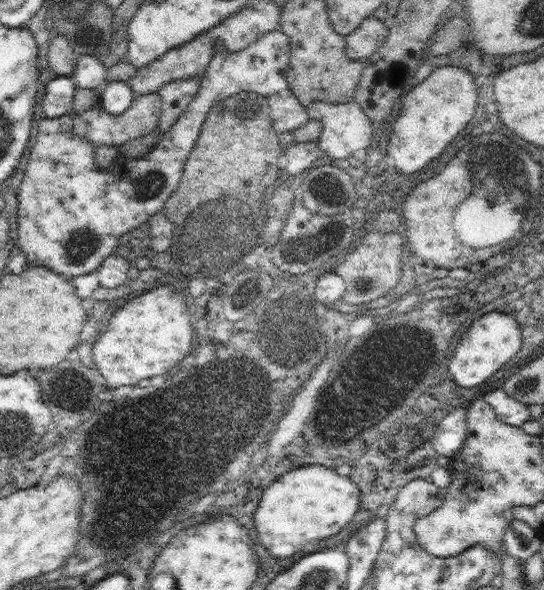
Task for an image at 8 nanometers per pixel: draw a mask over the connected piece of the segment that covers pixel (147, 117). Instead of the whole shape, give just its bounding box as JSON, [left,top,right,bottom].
[73,92,163,147]

